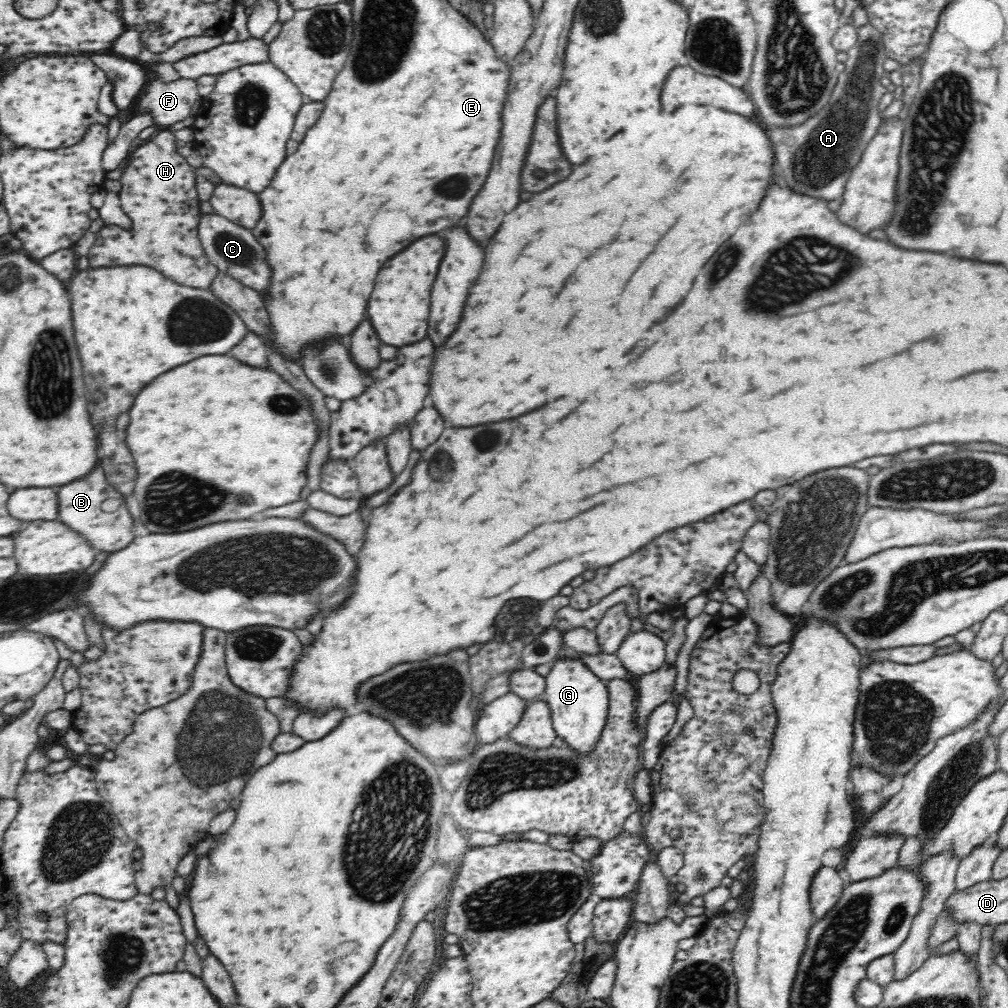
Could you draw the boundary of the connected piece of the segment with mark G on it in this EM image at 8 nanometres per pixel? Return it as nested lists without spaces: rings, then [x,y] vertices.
[[[560,659],[545,677],[542,698],[551,710],[552,726],[564,745],[580,755],[591,755],[605,729],[609,713],[609,692],[602,679],[582,661]]]

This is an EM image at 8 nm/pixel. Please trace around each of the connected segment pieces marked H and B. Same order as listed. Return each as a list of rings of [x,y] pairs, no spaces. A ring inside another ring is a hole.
[[[170,130],[161,131],[157,136],[153,136],[148,142],[143,142],[138,148],[134,149],[130,154],[128,160],[123,165],[124,172],[122,174],[121,183],[122,190],[119,192],[120,202],[122,210],[128,215],[128,226],[108,225],[101,228],[99,232],[95,234],[96,241],[89,248],[90,267],[100,268],[100,266],[132,266],[132,265],[144,265],[152,266],[156,268],[158,272],[162,272],[164,276],[172,278],[174,282],[182,284],[190,288],[208,289],[210,288],[212,281],[216,278],[216,275],[220,272],[215,264],[208,258],[203,249],[203,244],[199,239],[199,224],[201,221],[202,213],[200,212],[201,200],[198,198],[198,191],[196,190],[196,177],[198,176],[195,169],[186,161],[180,153],[178,153],[178,147],[181,144]]]
[[[100,464],[83,479],[62,485],[57,488],[59,493],[58,520],[62,520],[73,531],[79,532],[98,552],[113,553],[126,548],[134,539],[132,527],[134,519],[130,511],[125,507],[125,502],[116,508],[115,512],[103,512],[102,502],[116,498],[120,500],[124,496],[107,480]]]

